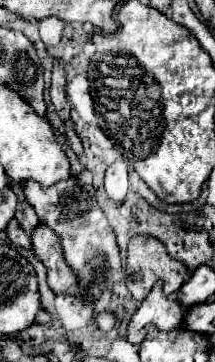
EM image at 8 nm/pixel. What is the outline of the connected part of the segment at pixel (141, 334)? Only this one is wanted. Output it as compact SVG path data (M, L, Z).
M157 282L151 294L143 300L139 310L133 314L127 328L127 340L131 344L141 344L147 336L149 324L155 324L159 330L179 328L185 314L187 314L185 308L173 296L163 294L163 282Z

